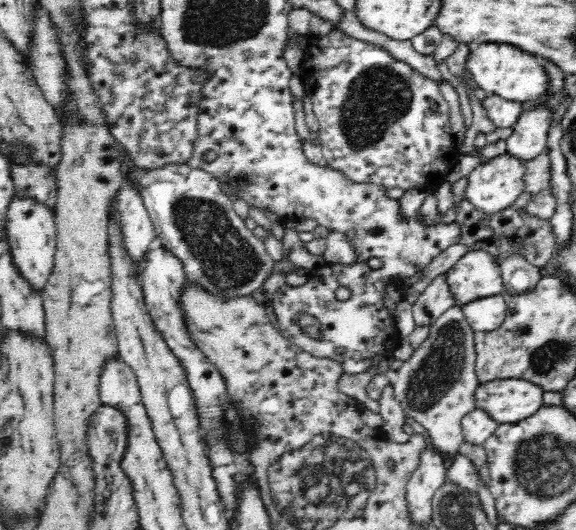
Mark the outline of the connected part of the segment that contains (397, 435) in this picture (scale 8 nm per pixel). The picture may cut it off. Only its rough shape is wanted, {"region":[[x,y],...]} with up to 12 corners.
{"region":[[393,385],[383,389],[379,412],[387,440],[404,444],[405,413]]}

